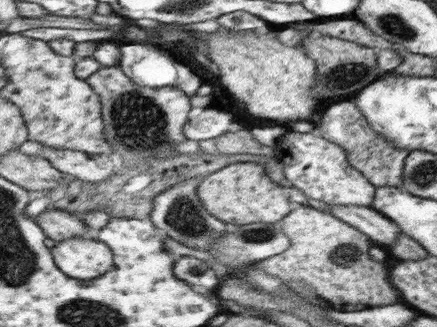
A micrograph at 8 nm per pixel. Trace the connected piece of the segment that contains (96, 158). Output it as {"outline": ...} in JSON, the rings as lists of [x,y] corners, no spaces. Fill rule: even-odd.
{"outline":[[[44,146],[43,155],[61,174],[71,175],[86,183],[105,182],[113,173],[108,154],[90,154]]]}

